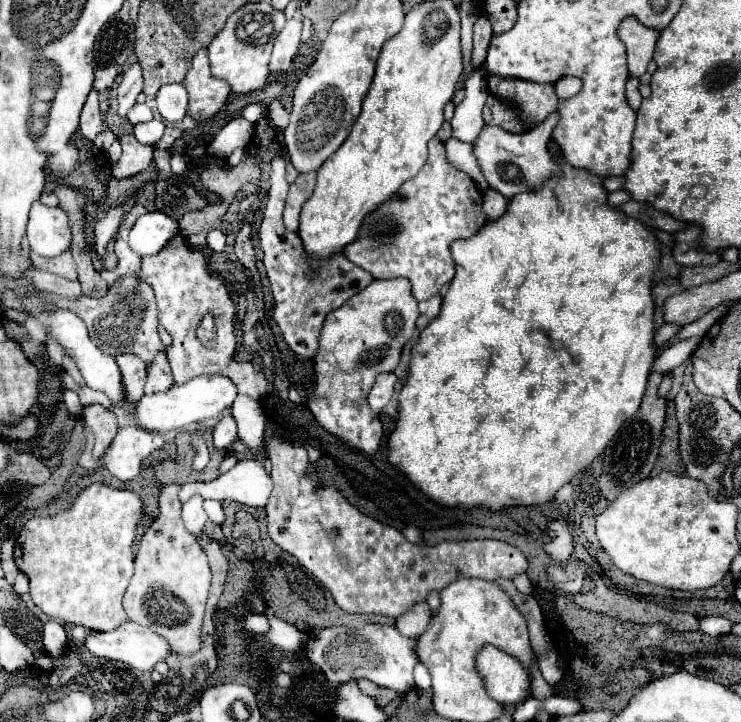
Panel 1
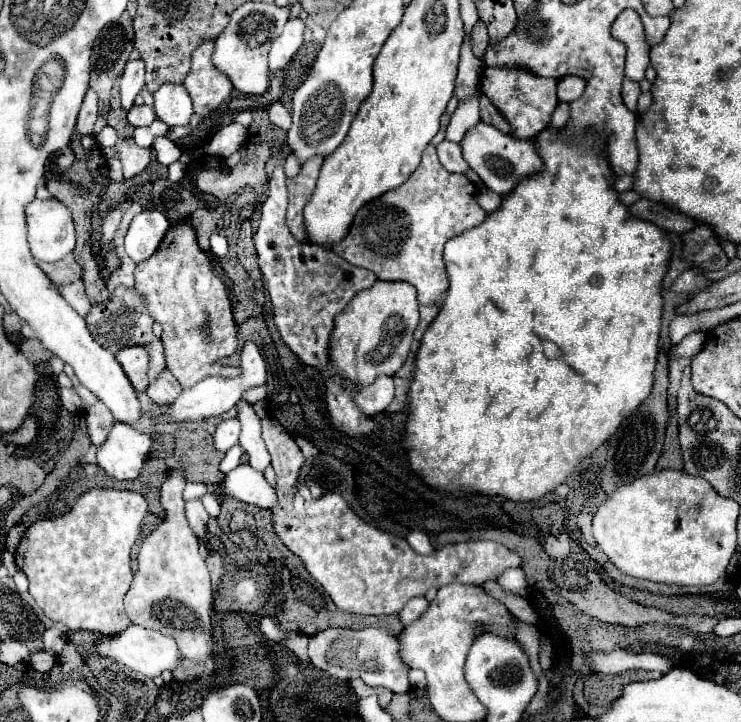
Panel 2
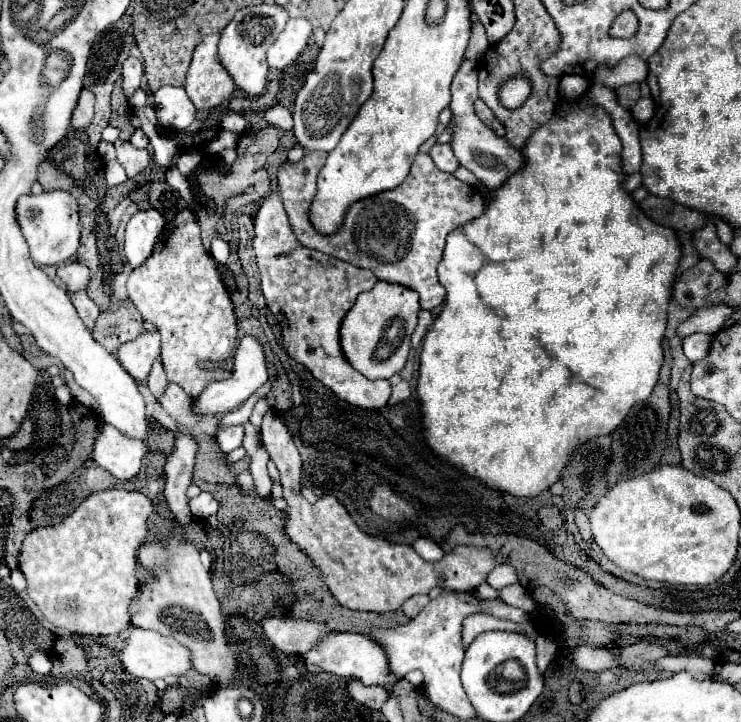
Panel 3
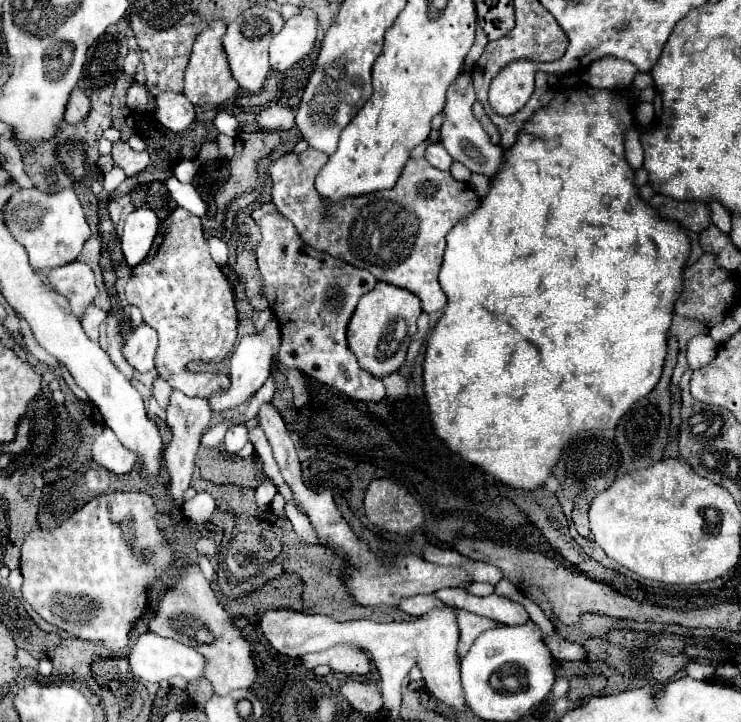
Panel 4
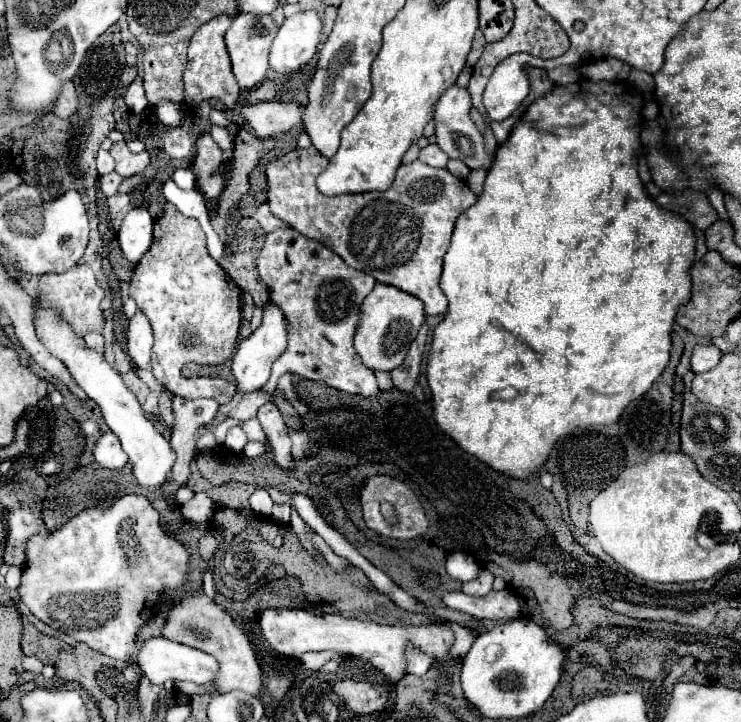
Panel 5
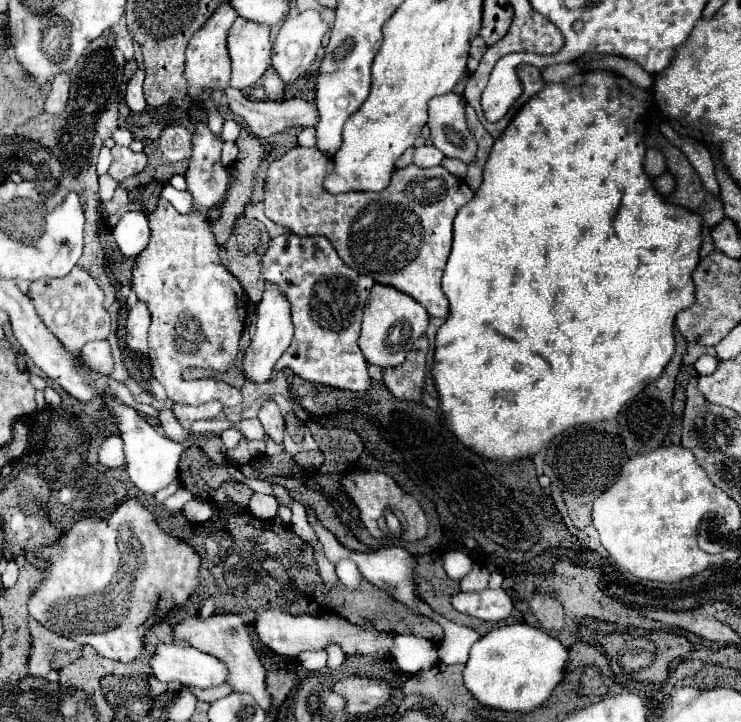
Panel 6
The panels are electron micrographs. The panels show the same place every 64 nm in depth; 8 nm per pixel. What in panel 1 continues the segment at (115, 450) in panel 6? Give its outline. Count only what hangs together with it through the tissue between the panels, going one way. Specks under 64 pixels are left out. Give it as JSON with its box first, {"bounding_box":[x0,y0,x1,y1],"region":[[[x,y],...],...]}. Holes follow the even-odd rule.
{"bounding_box":[102,426,164,480],"region":[[[136,426],[118,428],[116,438],[102,456],[102,466],[118,480],[132,480],[136,478],[142,460],[162,446],[164,440],[158,434],[144,432]]]}

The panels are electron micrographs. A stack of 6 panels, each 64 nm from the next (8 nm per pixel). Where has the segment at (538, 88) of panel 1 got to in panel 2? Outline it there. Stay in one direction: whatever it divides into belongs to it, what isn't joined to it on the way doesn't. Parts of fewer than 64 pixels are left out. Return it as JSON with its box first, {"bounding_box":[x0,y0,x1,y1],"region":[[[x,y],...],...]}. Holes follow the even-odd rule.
{"bounding_box":[480,66,558,140],"region":[[[484,66],[482,80],[480,80],[480,92],[496,106],[496,110],[508,120],[512,136],[516,140],[530,140],[538,132],[542,132],[550,118],[554,108],[558,106],[556,98],[556,80],[554,78],[542,78],[532,74],[526,68],[508,68],[508,66]]]}

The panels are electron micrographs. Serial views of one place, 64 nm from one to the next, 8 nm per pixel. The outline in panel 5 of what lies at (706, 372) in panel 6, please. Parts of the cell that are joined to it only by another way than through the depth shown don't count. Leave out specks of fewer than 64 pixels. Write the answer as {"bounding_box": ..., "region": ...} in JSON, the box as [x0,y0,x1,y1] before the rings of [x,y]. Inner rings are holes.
{"bounding_box":[692,344,720,372],"region":[[[712,344],[698,346],[692,354],[692,370],[694,372],[710,372],[720,362],[720,350]]]}

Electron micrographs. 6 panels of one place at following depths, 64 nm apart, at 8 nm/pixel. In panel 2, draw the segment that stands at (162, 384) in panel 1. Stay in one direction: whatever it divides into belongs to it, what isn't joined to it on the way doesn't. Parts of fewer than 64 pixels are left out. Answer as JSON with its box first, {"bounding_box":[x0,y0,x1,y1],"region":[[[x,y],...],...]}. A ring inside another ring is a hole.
{"bounding_box":[148,370,182,404],"region":[[[166,370],[154,384],[148,386],[148,396],[158,402],[158,404],[172,404],[180,392],[182,392],[182,386],[176,382],[176,378]]]}

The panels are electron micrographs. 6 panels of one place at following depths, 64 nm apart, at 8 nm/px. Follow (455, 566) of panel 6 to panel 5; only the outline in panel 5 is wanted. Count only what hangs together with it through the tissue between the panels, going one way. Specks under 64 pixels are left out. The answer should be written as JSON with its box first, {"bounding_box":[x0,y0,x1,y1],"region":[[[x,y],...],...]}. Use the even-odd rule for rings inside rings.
{"bounding_box":[446,552,480,582],"region":[[[452,552],[446,558],[446,572],[452,580],[466,582],[466,580],[472,580],[478,576],[480,566],[472,556],[468,556],[464,552]]]}

